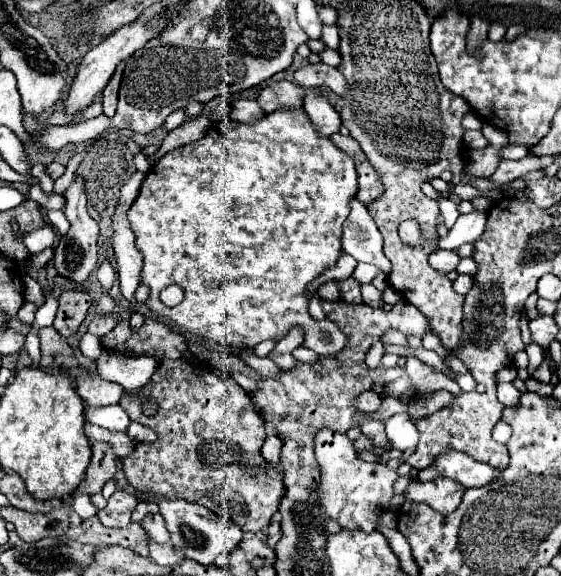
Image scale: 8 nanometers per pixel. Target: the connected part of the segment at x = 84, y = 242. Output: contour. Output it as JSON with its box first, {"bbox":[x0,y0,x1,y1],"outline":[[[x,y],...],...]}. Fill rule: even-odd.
{"bbox":[54,175,98,283],"outline":[[[76,175],[72,185],[68,187],[68,191],[64,193],[66,197],[66,209],[64,209],[64,215],[68,217],[70,221],[70,231],[60,237],[56,249],[54,249],[54,265],[56,265],[56,271],[76,283],[82,283],[88,279],[88,275],[94,271],[96,263],[98,263],[98,225],[96,221],[88,215],[86,211],[86,191],[84,191],[84,179],[82,175]]]}

